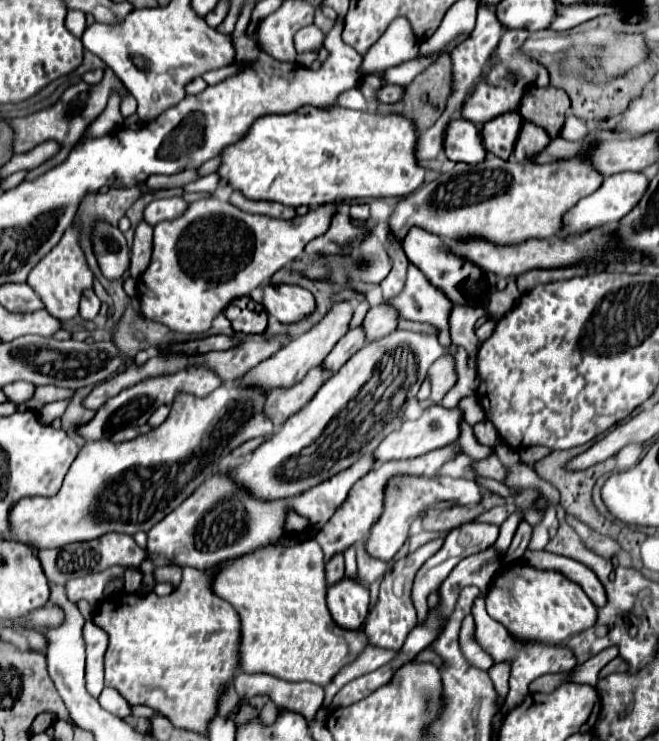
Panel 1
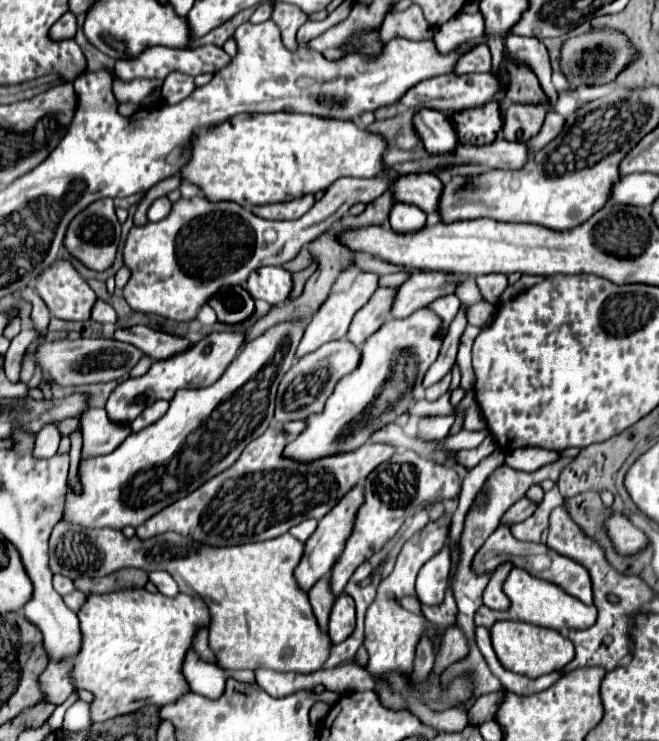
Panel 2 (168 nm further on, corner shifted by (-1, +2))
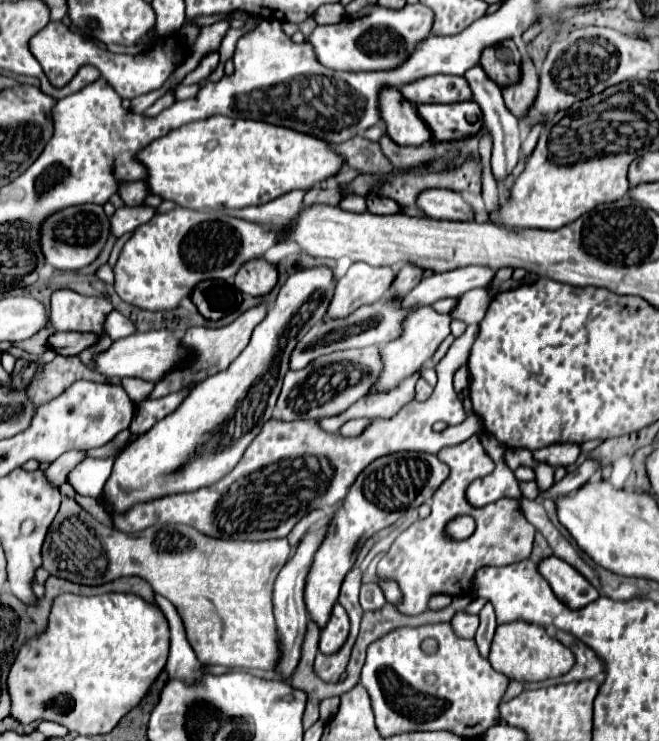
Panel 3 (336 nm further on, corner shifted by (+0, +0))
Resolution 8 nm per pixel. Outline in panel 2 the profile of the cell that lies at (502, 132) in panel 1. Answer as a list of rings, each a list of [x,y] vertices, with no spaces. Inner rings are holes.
[[[491,101],[479,109],[455,113],[453,121],[459,129],[459,143],[489,145],[497,139],[497,133],[503,127],[503,109],[499,101]]]

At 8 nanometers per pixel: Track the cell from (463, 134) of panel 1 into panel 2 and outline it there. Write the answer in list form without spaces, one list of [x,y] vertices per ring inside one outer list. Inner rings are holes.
[[[421,109],[419,117],[415,117],[415,129],[419,129],[423,147],[431,155],[451,155],[457,149],[457,129],[451,117],[447,117],[441,111]]]

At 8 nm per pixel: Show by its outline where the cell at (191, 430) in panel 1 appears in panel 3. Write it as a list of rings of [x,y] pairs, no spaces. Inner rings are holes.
[[[326,263],[292,273],[288,281],[280,287],[280,293],[274,305],[268,309],[268,315],[262,321],[262,325],[254,329],[248,347],[224,371],[200,381],[198,387],[192,389],[192,393],[184,399],[184,403],[172,415],[158,421],[150,431],[140,435],[132,445],[128,445],[116,457],[112,475],[102,493],[104,499],[110,499],[110,503],[114,505],[114,511],[128,511],[136,501],[152,501],[162,495],[196,491],[200,487],[208,487],[216,483],[226,473],[230,473],[236,467],[238,459],[242,457],[242,451],[250,445],[254,435],[258,435],[258,431],[262,429],[266,409],[274,407],[278,399],[282,379],[288,371],[290,351],[294,349],[296,341],[314,323],[320,323],[324,319],[328,305],[332,301],[332,295],[334,295],[334,273],[332,273],[332,267],[328,267]]]

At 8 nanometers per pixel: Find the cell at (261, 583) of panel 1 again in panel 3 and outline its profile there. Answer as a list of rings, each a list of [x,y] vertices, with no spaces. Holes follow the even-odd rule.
[[[62,497],[62,505],[60,505],[60,511],[56,515],[56,519],[52,521],[50,529],[48,529],[48,535],[46,535],[46,541],[44,541],[44,547],[42,547],[42,567],[54,575],[54,577],[62,577],[66,581],[72,581],[72,583],[80,583],[80,585],[104,585],[104,583],[110,583],[114,579],[120,579],[120,577],[142,577],[144,581],[150,583],[152,591],[156,595],[162,595],[166,597],[178,611],[182,623],[184,623],[184,629],[186,629],[186,637],[188,637],[188,643],[194,647],[194,653],[198,657],[198,661],[202,665],[224,665],[224,667],[236,667],[236,669],[252,669],[252,667],[258,667],[258,669],[274,669],[276,661],[278,661],[278,641],[276,641],[276,635],[274,635],[274,615],[272,615],[272,583],[278,575],[278,571],[284,567],[284,563],[288,561],[290,557],[290,545],[286,539],[270,539],[270,541],[224,541],[224,539],[214,539],[214,537],[208,537],[200,531],[196,531],[194,527],[188,527],[188,525],[170,525],[170,523],[164,523],[164,525],[154,525],[154,527],[148,527],[144,531],[138,531],[138,533],[122,533],[118,529],[112,529],[104,523],[100,523],[98,519],[94,519],[90,513],[86,513],[72,497]]]

